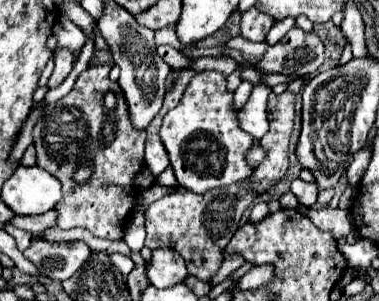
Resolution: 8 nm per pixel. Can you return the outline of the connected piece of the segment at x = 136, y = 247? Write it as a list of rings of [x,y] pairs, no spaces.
[[[136,213],[130,223],[126,225],[126,243],[130,247],[130,251],[140,251],[144,247],[144,213]]]

